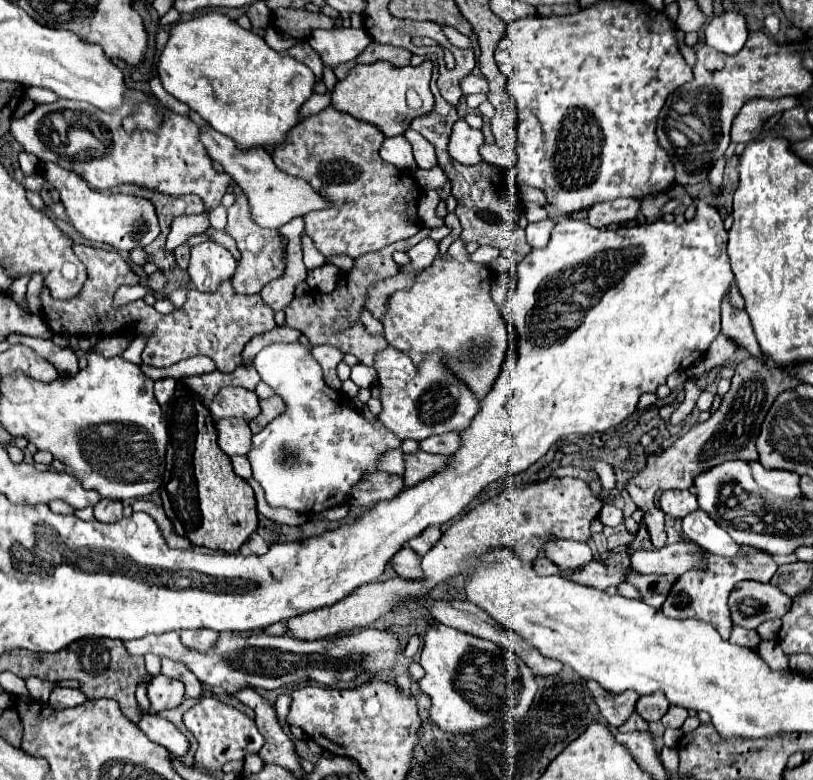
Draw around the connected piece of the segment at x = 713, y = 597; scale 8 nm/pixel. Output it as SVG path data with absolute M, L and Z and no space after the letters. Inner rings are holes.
M742 547L750 557L714 557L706 555L708 569L706 571L690 571L684 573L672 587L668 599L662 605L662 613L670 619L700 619L704 623L710 623L716 627L716 631L722 635L722 639L730 639L732 633L732 619L728 609L728 595L732 593L734 585L740 581L760 581L768 583L772 579L772 573L776 571L776 563L772 555L756 551L752 547Z

